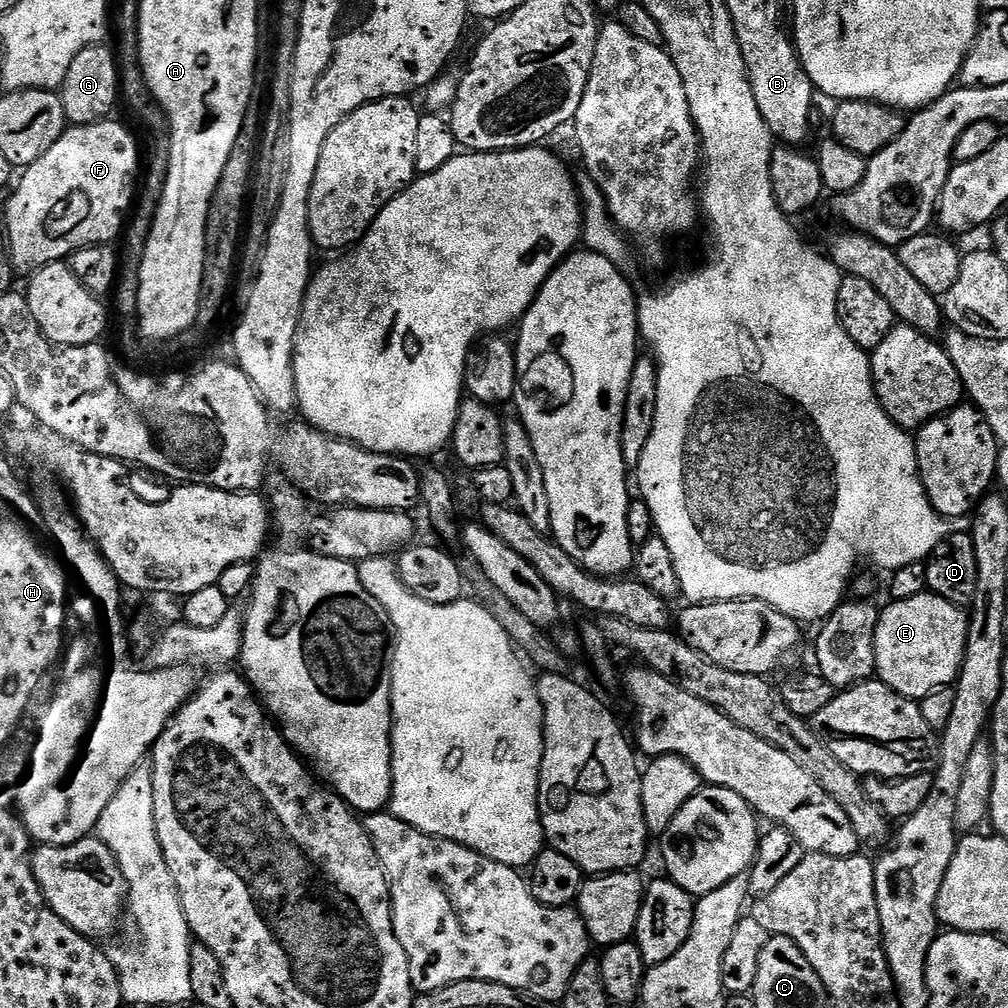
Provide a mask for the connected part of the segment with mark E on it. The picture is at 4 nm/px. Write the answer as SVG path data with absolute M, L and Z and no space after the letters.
M927 590L914 598L892 600L889 605L888 609L885 607L881 611L880 621L874 634L876 676L880 683L890 686L890 690L902 694L908 700L917 702L924 700L926 694L934 690L955 685L956 675L960 673L964 661L969 613L961 605L946 602L946 598L935 596Z

